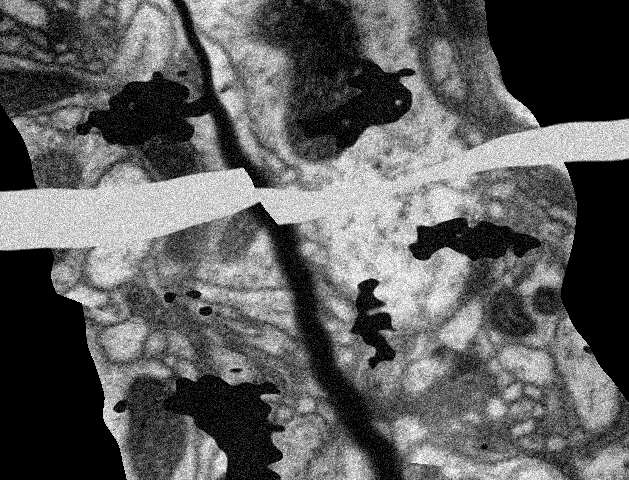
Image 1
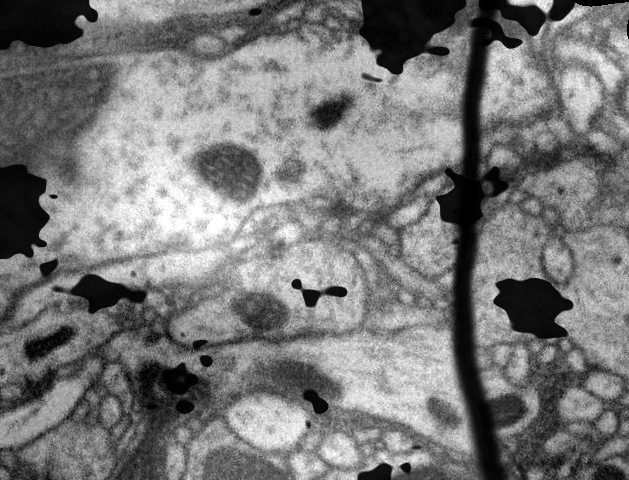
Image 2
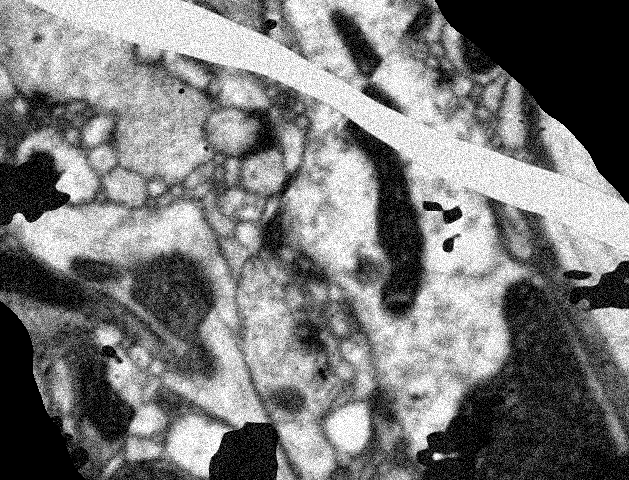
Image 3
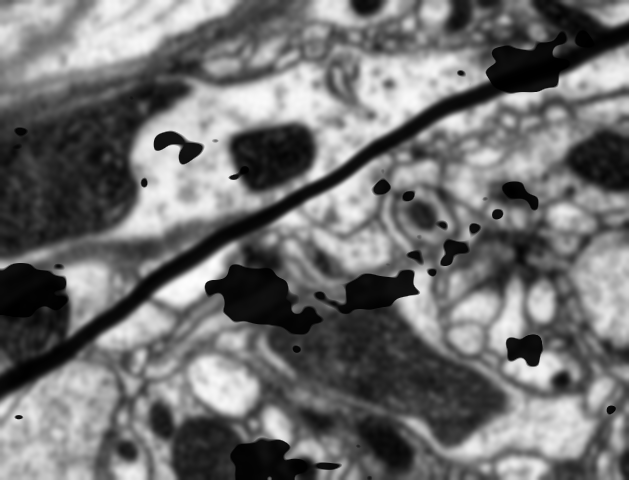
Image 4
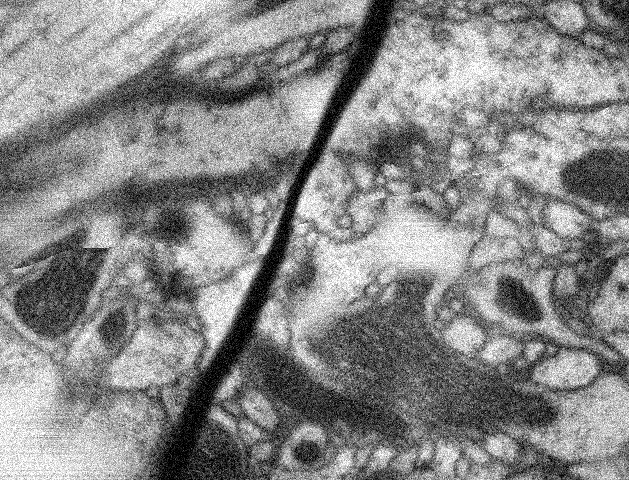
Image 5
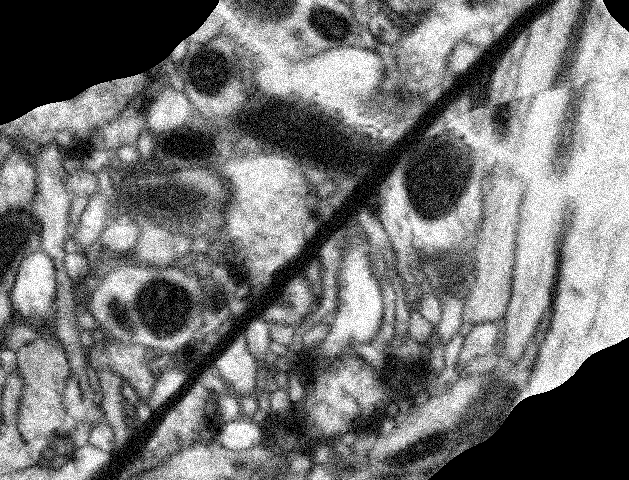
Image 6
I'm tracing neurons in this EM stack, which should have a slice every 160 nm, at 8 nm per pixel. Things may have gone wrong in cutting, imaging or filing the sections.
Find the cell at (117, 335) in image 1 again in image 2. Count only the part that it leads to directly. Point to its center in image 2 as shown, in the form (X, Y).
(341, 450)

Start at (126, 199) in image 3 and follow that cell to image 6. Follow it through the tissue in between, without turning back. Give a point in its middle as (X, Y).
(155, 248)

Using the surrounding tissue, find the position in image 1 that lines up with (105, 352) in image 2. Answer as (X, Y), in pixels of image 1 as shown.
(150, 29)

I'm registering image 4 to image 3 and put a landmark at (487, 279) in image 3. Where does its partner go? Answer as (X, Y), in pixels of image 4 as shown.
(203, 106)

